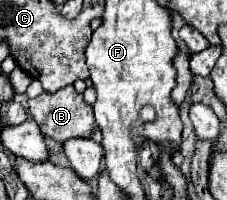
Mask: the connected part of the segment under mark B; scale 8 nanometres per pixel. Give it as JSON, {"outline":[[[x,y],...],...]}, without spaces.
{"outline":[[[66,85],[62,89],[58,89],[56,93],[40,93],[34,99],[28,99],[28,113],[32,115],[32,119],[38,123],[40,131],[56,141],[66,141],[70,137],[88,137],[94,139],[96,143],[102,141],[102,133],[94,121],[94,113],[92,113],[92,105],[88,105],[84,101],[84,97],[80,93],[76,93],[76,89],[72,85]]]}

